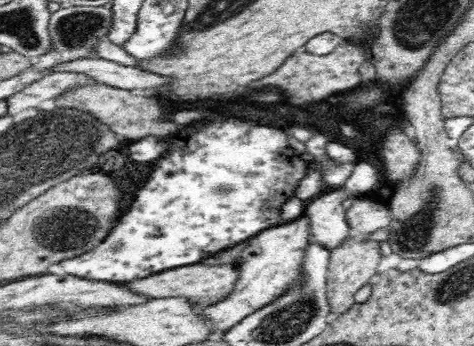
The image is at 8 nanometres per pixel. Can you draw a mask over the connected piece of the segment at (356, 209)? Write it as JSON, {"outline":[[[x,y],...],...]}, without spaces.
{"outline":[[[361,197],[353,200],[351,206],[344,210],[347,223],[352,233],[367,236],[379,228],[388,228],[391,212],[387,204]]]}

